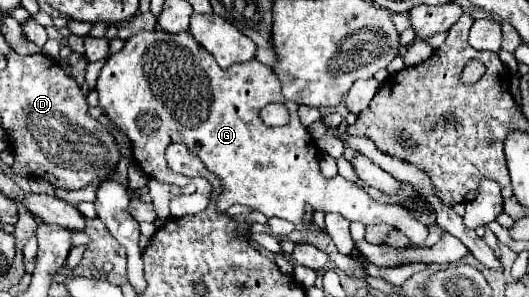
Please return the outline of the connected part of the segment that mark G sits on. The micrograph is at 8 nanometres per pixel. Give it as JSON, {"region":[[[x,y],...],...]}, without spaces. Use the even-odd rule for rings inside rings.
{"region":[[[160,28],[154,30],[140,30],[134,36],[130,36],[124,42],[124,48],[116,54],[112,54],[106,62],[106,66],[100,70],[96,92],[100,94],[100,106],[108,114],[108,118],[126,132],[126,136],[132,142],[132,154],[136,164],[150,176],[160,182],[176,184],[180,188],[190,184],[190,178],[182,178],[174,174],[164,158],[164,150],[172,142],[180,142],[188,146],[190,152],[194,152],[210,172],[218,174],[222,180],[222,194],[218,196],[218,210],[226,212],[230,206],[240,204],[248,206],[252,210],[262,212],[266,218],[284,218],[294,224],[300,232],[312,232],[312,234],[324,234],[324,230],[312,222],[304,220],[304,206],[312,206],[314,210],[322,212],[338,212],[346,220],[358,220],[362,224],[392,224],[400,232],[404,232],[412,244],[422,244],[428,236],[428,228],[414,220],[410,212],[404,206],[398,204],[380,204],[372,200],[358,184],[350,184],[348,180],[334,176],[326,178],[318,164],[318,150],[314,148],[312,138],[304,130],[302,122],[298,120],[298,104],[286,100],[280,92],[280,80],[274,76],[272,68],[260,64],[258,60],[234,64],[228,70],[222,70],[216,60],[212,58],[206,48],[202,48],[194,36],[190,36],[190,30],[170,34],[162,32]],[[280,100],[288,112],[290,122],[286,126],[266,126],[260,118],[260,110],[272,102]]]}

